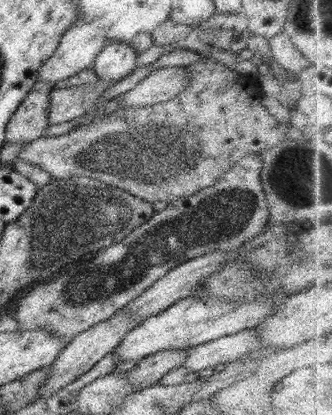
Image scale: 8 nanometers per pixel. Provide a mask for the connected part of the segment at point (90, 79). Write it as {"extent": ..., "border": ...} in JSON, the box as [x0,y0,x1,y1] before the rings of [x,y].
{"extent":[49,68,116,126],"border":[[[93,68],[81,69],[79,73],[57,81],[49,100],[49,126],[85,115],[102,93],[116,82],[100,79]]]}

